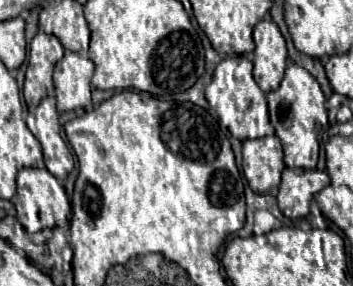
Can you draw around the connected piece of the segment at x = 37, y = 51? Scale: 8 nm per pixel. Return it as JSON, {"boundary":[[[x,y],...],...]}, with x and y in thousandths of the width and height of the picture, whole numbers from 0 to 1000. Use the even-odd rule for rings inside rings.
{"boundary":[[[108,108],[85,150],[85,213],[68,283],[68,346],[85,388],[108,374],[119,339],[153,318],[147,248],[153,227],[181,196],[181,168],[153,126]]]}

